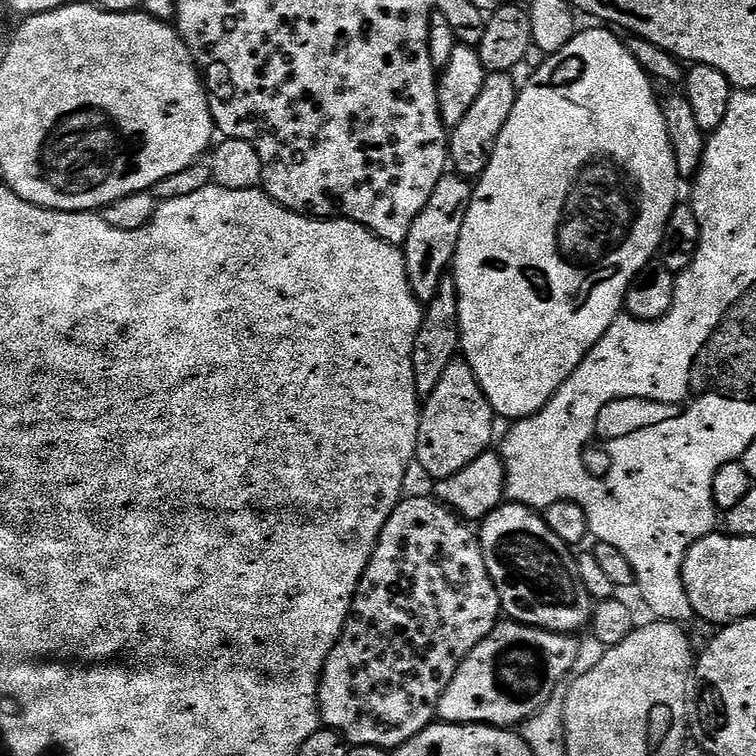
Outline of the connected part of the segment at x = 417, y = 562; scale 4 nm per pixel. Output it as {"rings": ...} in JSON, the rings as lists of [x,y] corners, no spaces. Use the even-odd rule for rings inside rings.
{"rings":[[[405,495],[398,507],[390,514],[386,526],[382,526],[382,534],[374,546],[374,554],[362,574],[356,587],[356,596],[352,600],[352,609],[348,612],[349,621],[344,625],[344,632],[338,638],[334,650],[326,658],[326,666],[320,675],[320,718],[327,727],[341,732],[349,745],[378,746],[385,750],[395,750],[410,738],[426,730],[437,719],[442,694],[450,686],[460,663],[470,655],[474,646],[484,641],[494,629],[502,616],[498,590],[490,578],[490,570],[486,570],[486,558],[480,549],[480,538],[477,529],[465,522],[452,509],[441,504],[439,500],[428,496]]]}

